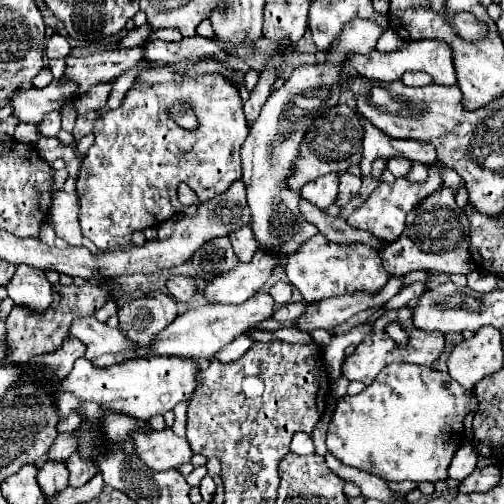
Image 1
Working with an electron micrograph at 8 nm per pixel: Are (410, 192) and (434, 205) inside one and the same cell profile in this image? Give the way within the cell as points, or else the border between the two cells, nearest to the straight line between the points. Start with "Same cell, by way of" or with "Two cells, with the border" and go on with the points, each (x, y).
Two cells, with the border (402, 233), (406, 228), (407, 214), (422, 203), (423, 200), (435, 195), (435, 192), (438, 192), (444, 185)

